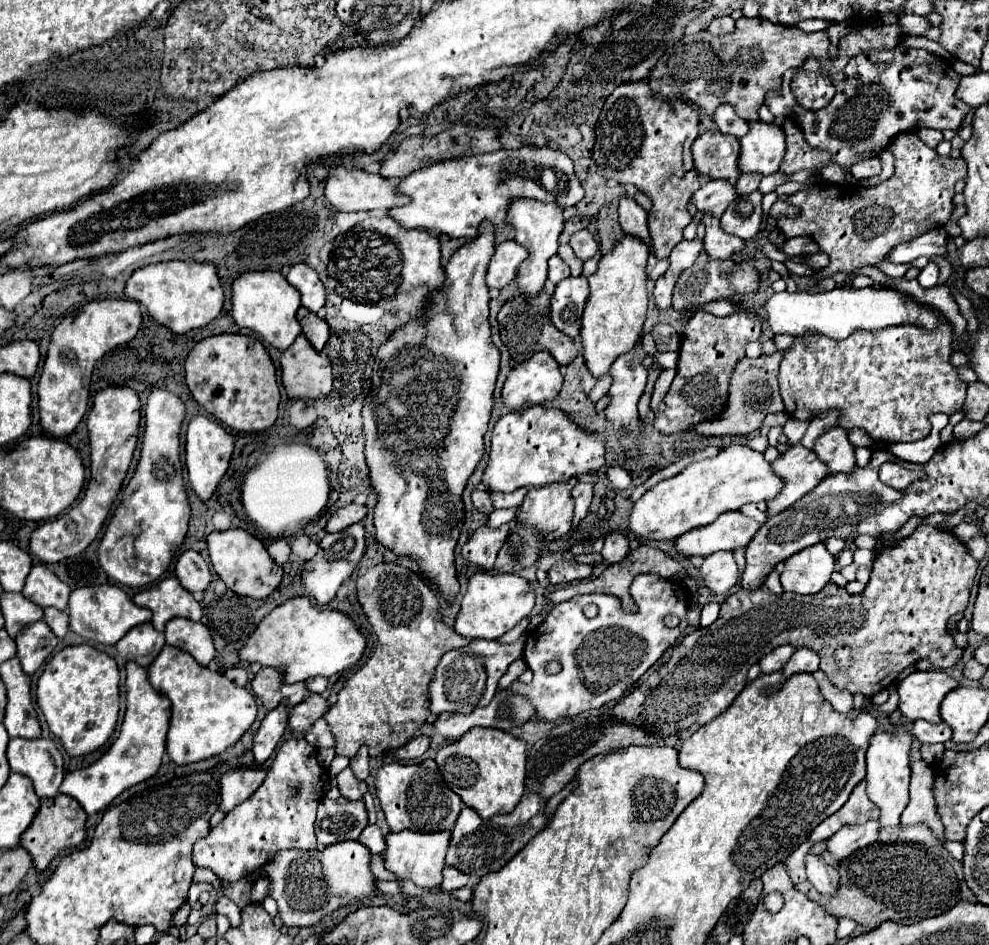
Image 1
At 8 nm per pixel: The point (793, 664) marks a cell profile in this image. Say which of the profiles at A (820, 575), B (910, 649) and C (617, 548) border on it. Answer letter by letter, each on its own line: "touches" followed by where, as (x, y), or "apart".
A: apart
B: touches (813, 651)
C: apart

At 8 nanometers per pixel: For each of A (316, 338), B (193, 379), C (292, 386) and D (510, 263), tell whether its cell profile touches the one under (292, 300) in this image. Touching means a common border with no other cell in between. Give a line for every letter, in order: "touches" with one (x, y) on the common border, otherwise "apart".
A: touches (298, 321)
B: touches (258, 336)
C: touches (292, 343)
D: apart

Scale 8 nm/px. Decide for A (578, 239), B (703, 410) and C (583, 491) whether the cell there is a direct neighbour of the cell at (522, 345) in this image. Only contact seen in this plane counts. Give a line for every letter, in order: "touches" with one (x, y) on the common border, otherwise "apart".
A: apart
B: apart
C: apart

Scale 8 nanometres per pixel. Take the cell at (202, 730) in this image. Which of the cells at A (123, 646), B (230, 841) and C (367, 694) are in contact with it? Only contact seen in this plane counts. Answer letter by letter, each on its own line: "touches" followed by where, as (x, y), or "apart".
A: touches (156, 656)
B: apart
C: apart

